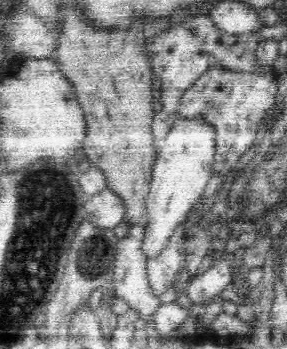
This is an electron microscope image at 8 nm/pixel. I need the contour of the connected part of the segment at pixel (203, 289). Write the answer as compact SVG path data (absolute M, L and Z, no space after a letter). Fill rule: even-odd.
M223 253L213 264L201 275L195 275L180 286L180 290L191 299L193 304L200 304L217 299L217 295L231 281L233 281L234 269L231 265L232 253Z

